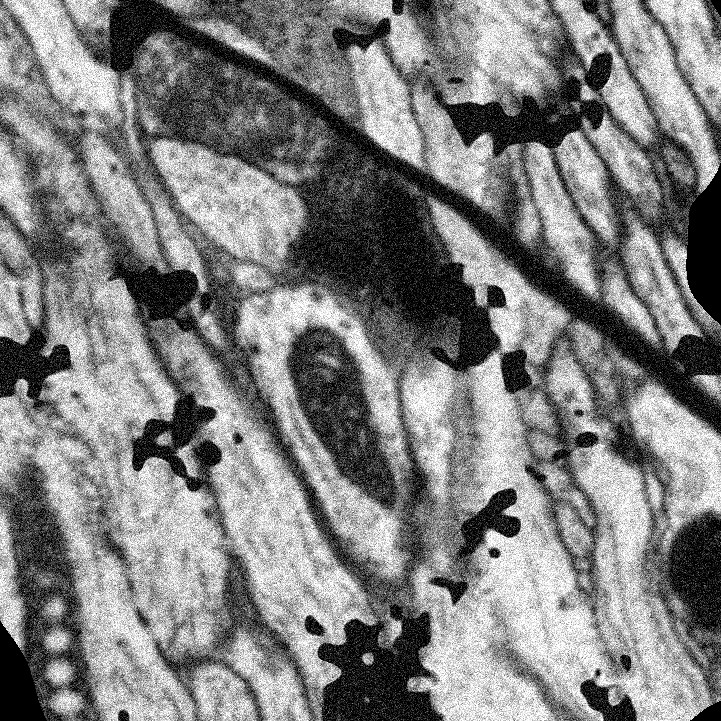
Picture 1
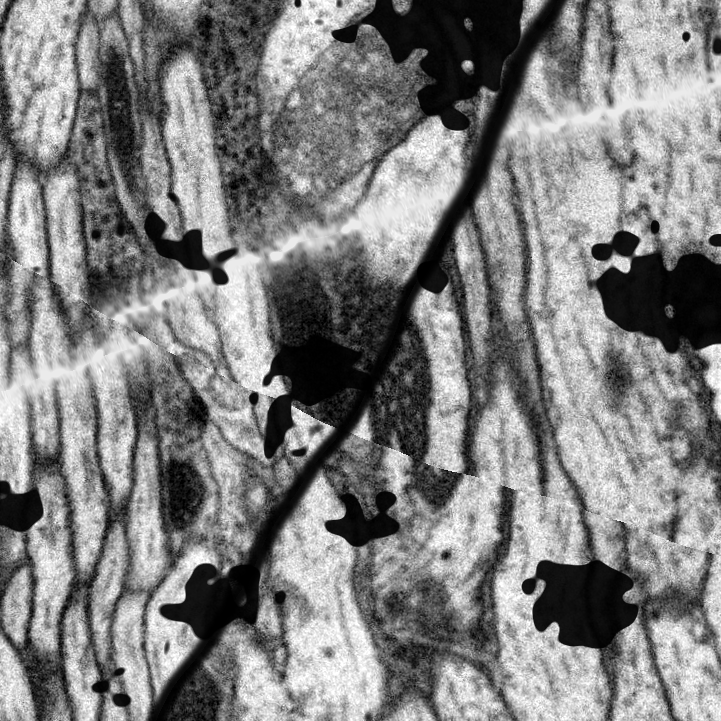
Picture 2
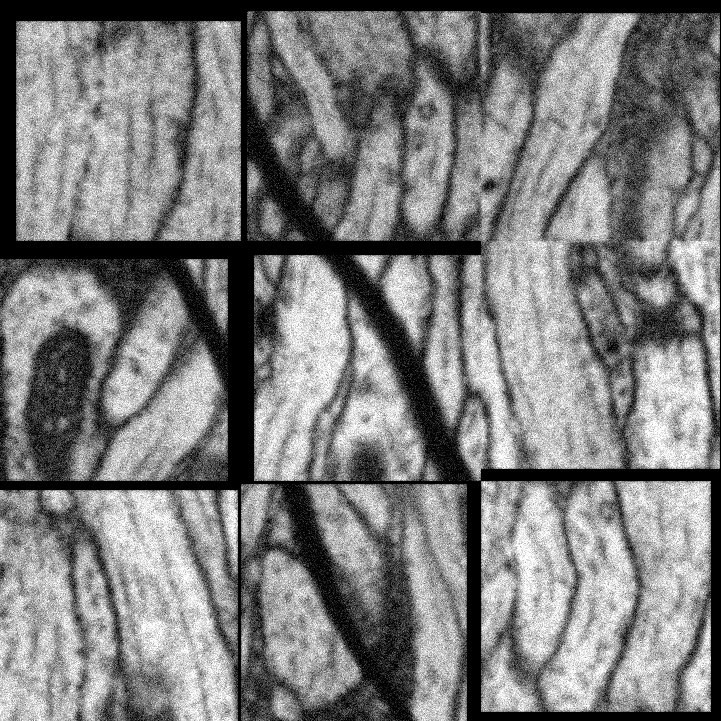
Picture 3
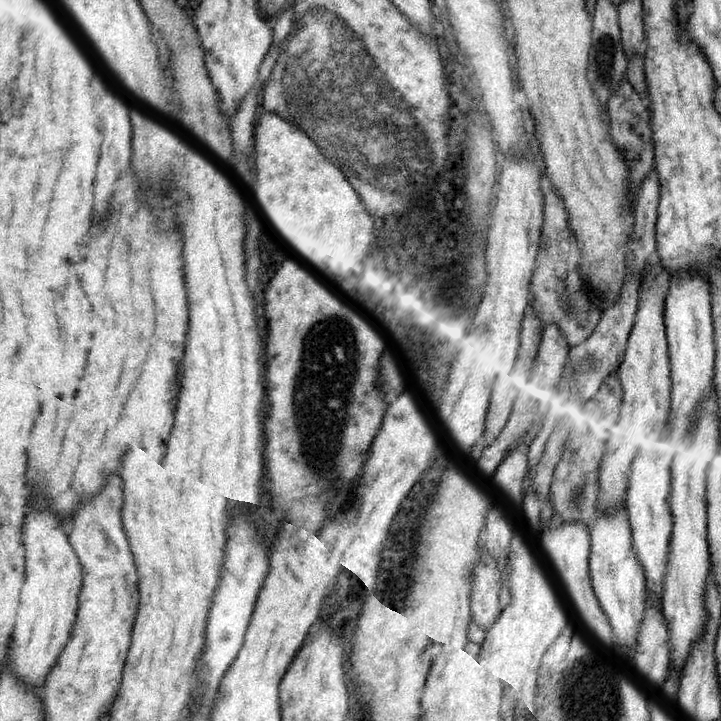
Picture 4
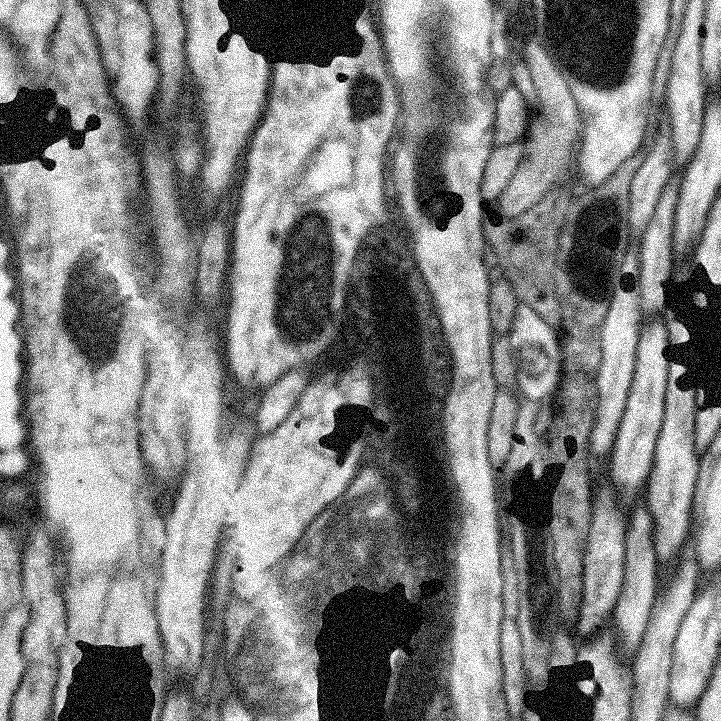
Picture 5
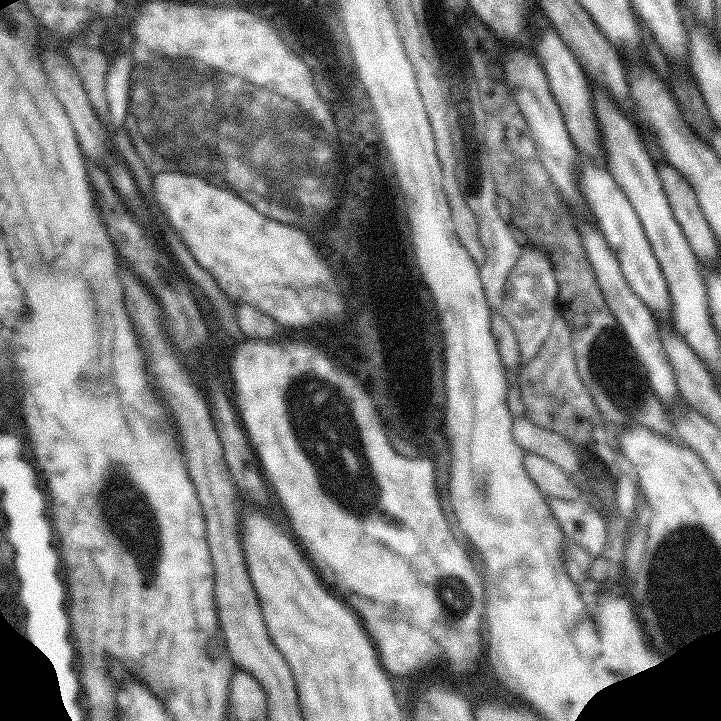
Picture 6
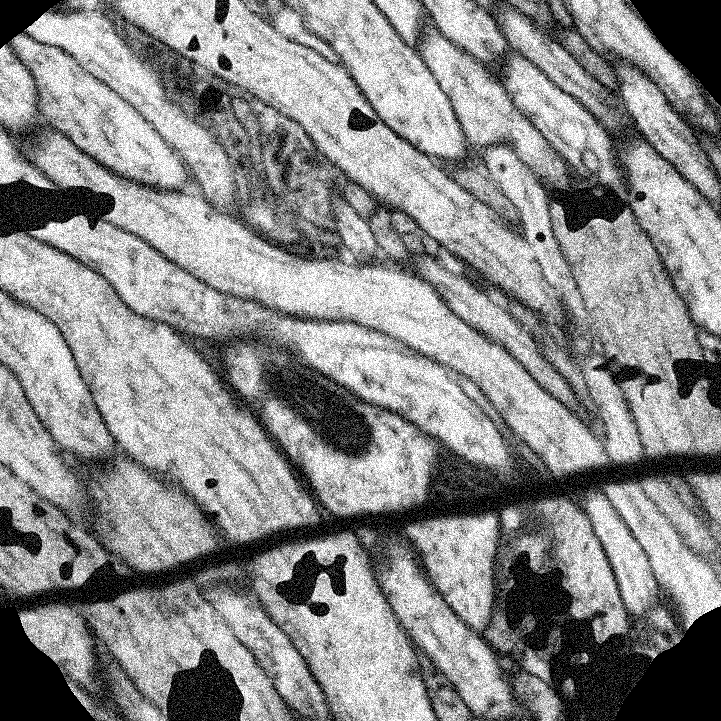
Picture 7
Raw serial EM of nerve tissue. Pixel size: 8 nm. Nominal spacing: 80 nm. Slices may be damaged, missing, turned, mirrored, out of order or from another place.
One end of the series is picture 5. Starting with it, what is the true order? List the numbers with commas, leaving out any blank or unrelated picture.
5, 6, 2, 1, 4, 3, 7

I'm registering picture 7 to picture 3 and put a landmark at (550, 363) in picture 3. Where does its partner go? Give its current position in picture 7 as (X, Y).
(678, 424)

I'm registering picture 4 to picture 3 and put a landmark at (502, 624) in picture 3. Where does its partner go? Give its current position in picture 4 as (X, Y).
(9, 616)

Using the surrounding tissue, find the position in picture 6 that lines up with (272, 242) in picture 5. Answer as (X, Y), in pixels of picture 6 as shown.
(317, 494)

